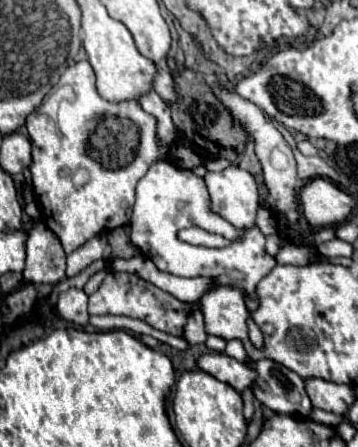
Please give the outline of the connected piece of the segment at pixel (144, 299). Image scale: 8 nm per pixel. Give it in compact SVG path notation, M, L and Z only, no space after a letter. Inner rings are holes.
M109 271L107 277L103 279L101 287L95 291L95 295L89 295L89 315L125 315L125 317L141 319L141 321L149 323L151 327L171 333L175 337L181 337L191 309L199 309L199 305L181 303L173 295L161 291L159 287L143 281L141 277L137 277L133 273Z

